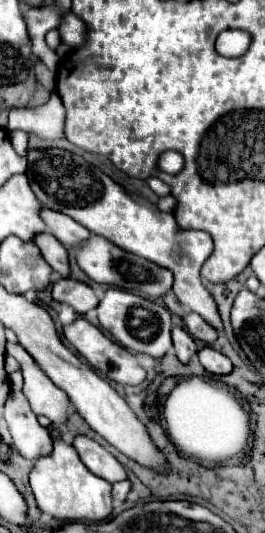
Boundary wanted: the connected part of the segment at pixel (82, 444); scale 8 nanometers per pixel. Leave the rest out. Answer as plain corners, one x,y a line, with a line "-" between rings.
76,436
74,448
78,450
80,460
86,464
86,468
90,472
94,472
96,476
100,476
108,482
120,482
120,480
128,478
126,468
90,436

